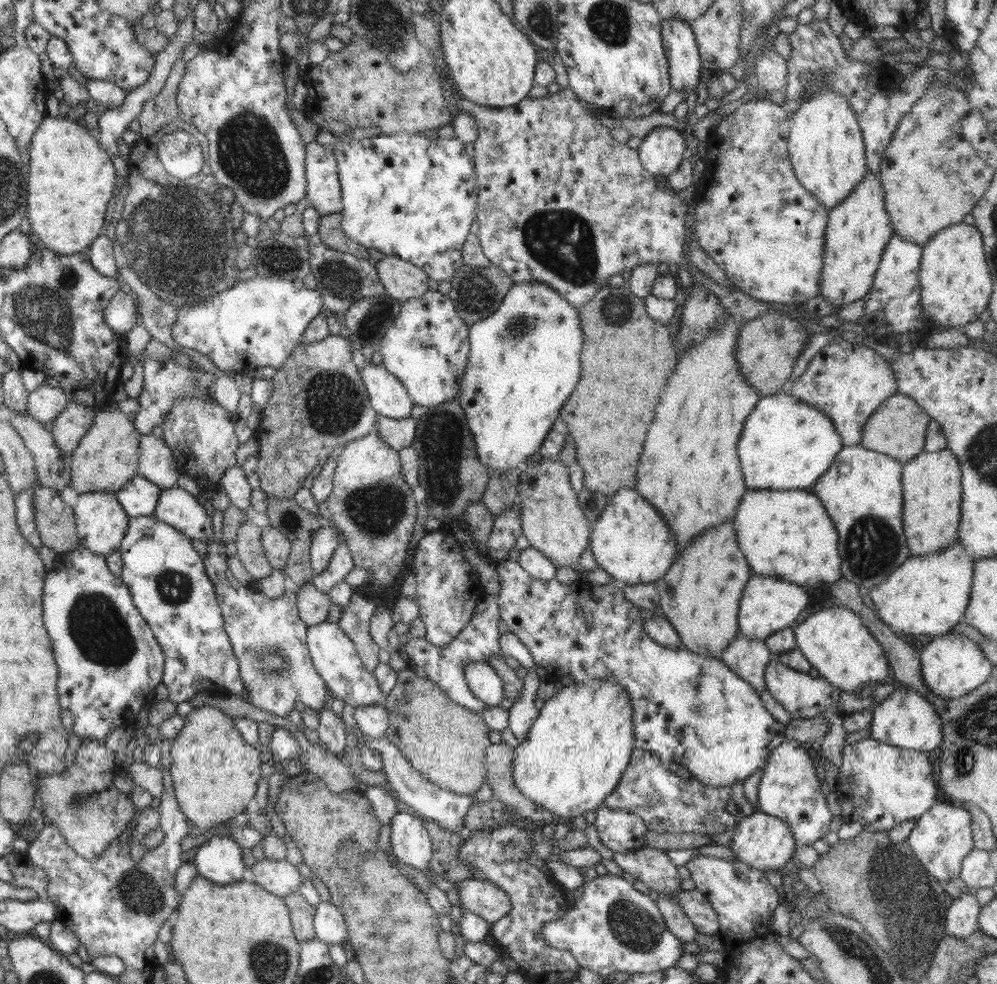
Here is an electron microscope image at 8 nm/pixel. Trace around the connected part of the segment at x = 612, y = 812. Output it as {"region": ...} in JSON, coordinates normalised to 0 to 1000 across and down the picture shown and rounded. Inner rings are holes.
{"region":[[[606,817],[597,825],[597,838],[606,860],[616,866],[644,861],[646,847],[650,843],[639,827],[625,821],[610,821]]]}

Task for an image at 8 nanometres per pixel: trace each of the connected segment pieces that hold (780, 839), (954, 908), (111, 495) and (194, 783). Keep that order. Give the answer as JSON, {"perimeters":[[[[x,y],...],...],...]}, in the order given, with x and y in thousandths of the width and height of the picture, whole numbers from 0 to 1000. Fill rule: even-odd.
{"perimeters":[[[[762,823],[742,832],[739,839],[731,843],[731,849],[733,854],[730,860],[737,868],[737,872],[758,884],[766,885],[769,882],[776,882],[784,886],[784,882],[790,874],[794,873],[798,863],[792,840],[785,833]]],[[[977,903],[966,908],[965,913],[957,915],[948,931],[948,950],[969,953],[981,945],[981,932],[984,924]]],[[[85,500],[73,513],[76,539],[81,553],[94,563],[104,566],[118,559],[125,546],[129,524],[124,520],[114,500]]],[[[205,716],[201,717],[201,720],[194,720],[193,724],[185,729],[185,733],[183,742],[169,755],[173,770],[170,784],[180,822],[202,846],[207,845],[209,841],[215,841],[219,839],[219,837],[225,837],[231,833],[241,833],[244,827],[247,826],[247,818],[255,811],[257,803],[259,803],[260,793],[262,792],[262,776],[269,770],[267,764],[261,758],[250,757],[236,740],[235,731],[222,724],[219,720],[214,720],[214,717]]]]}

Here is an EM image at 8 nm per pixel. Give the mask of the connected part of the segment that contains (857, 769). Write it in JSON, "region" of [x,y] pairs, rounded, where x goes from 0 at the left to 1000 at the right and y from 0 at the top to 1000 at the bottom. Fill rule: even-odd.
{"region":[[[875,749],[854,755],[845,761],[841,798],[841,809],[848,817],[845,828],[851,829],[853,835],[863,835],[869,845],[892,845],[903,835],[923,831],[940,816],[940,808],[937,783],[931,770],[931,763],[904,761]]]}

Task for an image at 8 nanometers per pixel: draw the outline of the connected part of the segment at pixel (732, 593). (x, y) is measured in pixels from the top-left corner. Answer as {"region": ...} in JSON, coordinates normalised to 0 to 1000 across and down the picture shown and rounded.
{"region":[[[734,526],[732,530],[719,533],[706,543],[699,545],[684,563],[681,562],[670,581],[659,591],[658,597],[662,605],[662,622],[678,639],[686,660],[704,668],[718,670],[723,668],[726,659],[740,646],[741,612],[747,591],[750,591],[754,584],[750,570],[739,552]]]}

